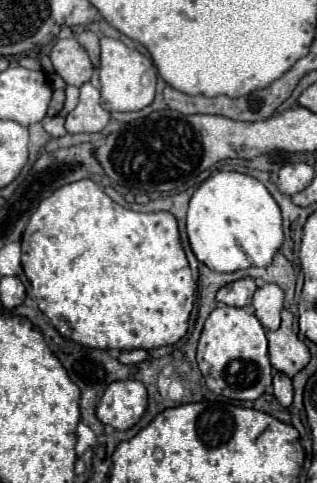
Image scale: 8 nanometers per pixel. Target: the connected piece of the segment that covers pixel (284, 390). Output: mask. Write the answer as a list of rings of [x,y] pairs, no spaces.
[[[277,372],[273,376],[273,388],[275,388],[275,398],[279,400],[281,406],[291,406],[293,402],[293,386],[291,386],[291,378],[287,378],[285,374]]]

